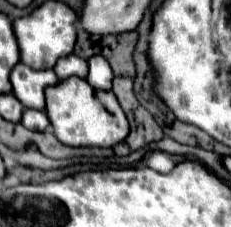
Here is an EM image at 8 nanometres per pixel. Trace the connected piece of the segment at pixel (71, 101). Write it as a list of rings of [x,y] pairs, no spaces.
[[[68,77],[46,89],[46,115],[58,141],[70,147],[112,147],[128,135],[128,121],[112,91],[96,91],[86,79]]]

